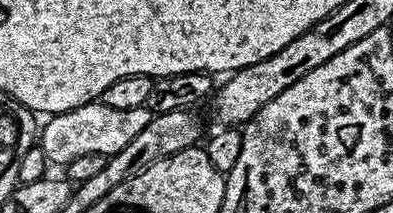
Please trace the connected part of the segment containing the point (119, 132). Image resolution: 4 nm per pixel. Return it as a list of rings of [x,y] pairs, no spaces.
[[[92,102],[68,112],[54,113],[44,128],[42,125],[37,144],[52,165],[66,166],[73,162],[73,158],[81,158],[81,154],[101,154],[109,157],[117,154],[117,150],[122,150],[124,146],[129,146],[129,142],[137,138],[137,133],[149,126],[152,115],[146,106],[133,110],[116,110],[114,106]]]

